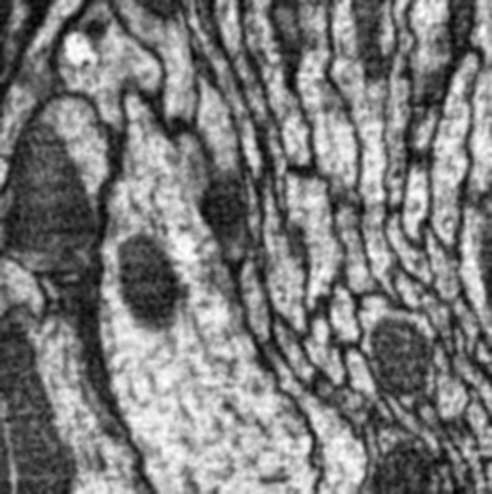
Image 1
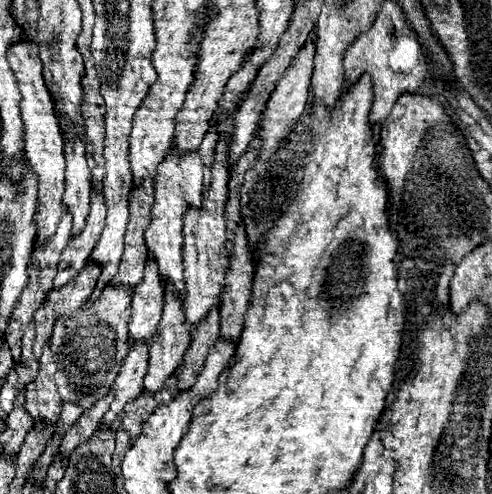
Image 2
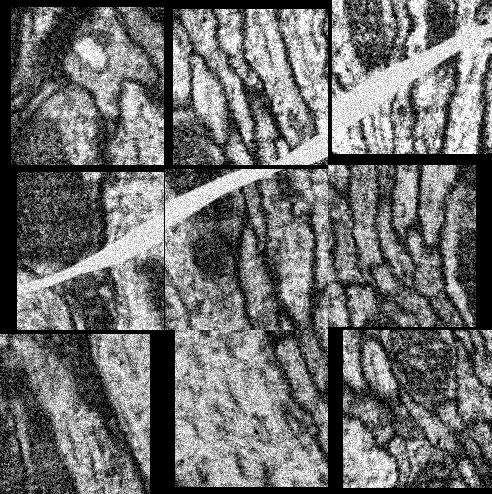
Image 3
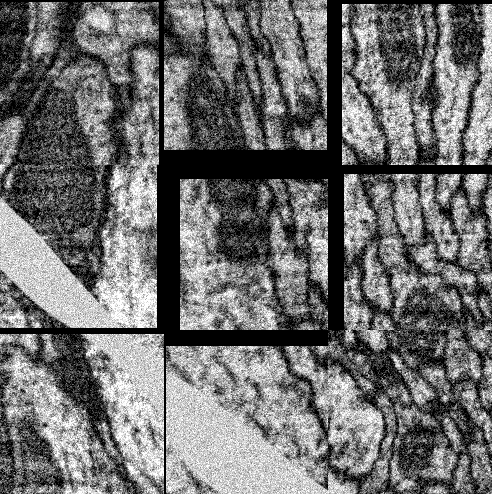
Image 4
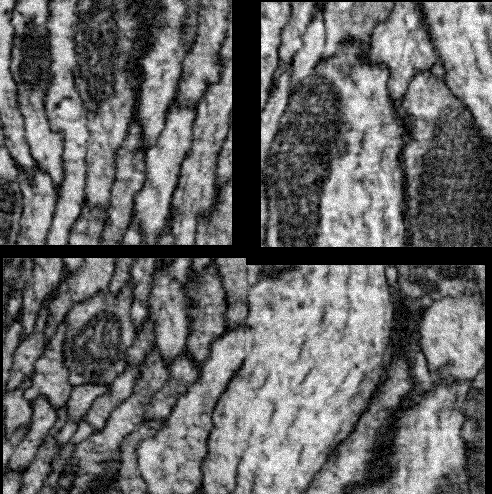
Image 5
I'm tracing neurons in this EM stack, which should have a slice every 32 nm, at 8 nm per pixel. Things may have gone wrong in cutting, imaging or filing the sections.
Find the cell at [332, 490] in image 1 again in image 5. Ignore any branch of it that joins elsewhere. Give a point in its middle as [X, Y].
[171, 463]

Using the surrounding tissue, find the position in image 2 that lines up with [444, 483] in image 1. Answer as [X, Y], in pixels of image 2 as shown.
[52, 489]

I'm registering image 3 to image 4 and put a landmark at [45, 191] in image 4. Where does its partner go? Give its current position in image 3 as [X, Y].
[41, 213]

